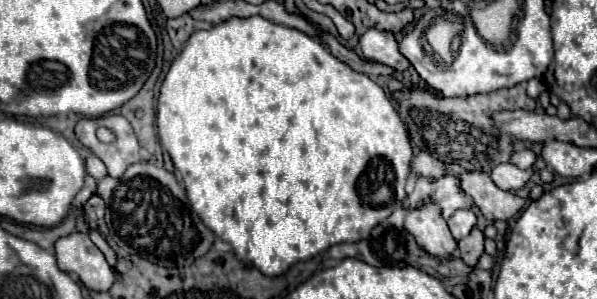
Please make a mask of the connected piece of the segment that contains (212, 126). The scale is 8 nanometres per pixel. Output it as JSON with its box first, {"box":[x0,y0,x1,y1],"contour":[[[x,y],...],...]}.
{"box":[158,16,412,276],"contour":[[[262,16],[228,18],[210,30],[198,30],[190,36],[180,56],[170,64],[170,70],[162,82],[158,96],[158,136],[164,150],[170,154],[174,168],[180,172],[188,200],[202,222],[224,242],[232,244],[236,258],[250,262],[266,276],[278,276],[286,272],[294,262],[308,260],[326,248],[340,242],[358,242],[366,238],[370,230],[388,218],[404,200],[406,178],[410,174],[412,144],[408,130],[404,128],[398,110],[386,96],[386,92],[372,82],[366,74],[352,70],[348,64],[334,58],[318,38],[308,36],[302,30],[274,24]]]}

